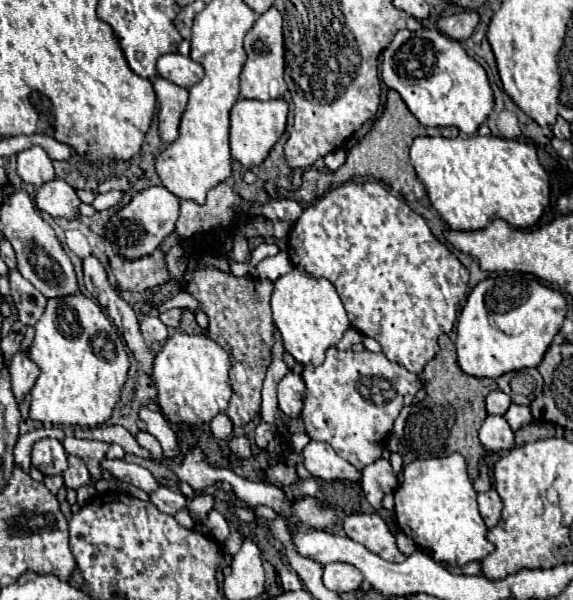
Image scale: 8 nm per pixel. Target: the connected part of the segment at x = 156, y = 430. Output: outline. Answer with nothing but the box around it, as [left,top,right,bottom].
[138,404,178,458]

